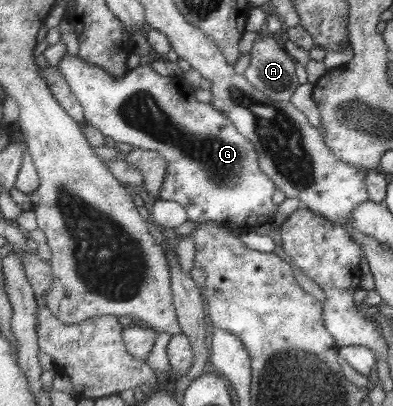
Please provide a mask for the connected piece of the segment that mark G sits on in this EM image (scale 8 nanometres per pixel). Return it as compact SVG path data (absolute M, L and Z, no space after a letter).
M65 54L56 66L72 95L82 107L82 119L102 136L134 148L153 150L166 163L158 199L177 202L185 208L193 222L217 222L229 229L254 231L264 223L273 223L277 204L271 202L274 182L260 169L257 150L225 114L210 103L197 101L198 88L188 84L181 75L161 77L147 64L129 70L123 78L111 78L103 69Z

